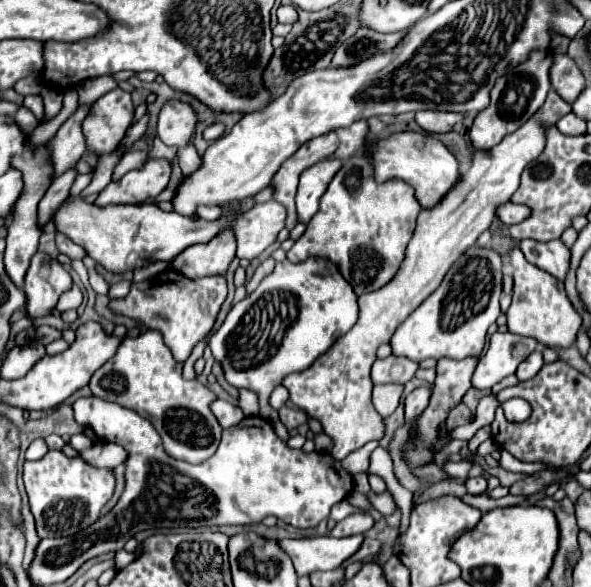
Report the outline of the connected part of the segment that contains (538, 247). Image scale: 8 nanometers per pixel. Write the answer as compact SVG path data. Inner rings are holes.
M524 239L518 243L520 251L524 253L524 257L534 263L538 269L558 277L560 281L564 281L568 265L570 265L570 249L560 241L534 241L534 239Z

